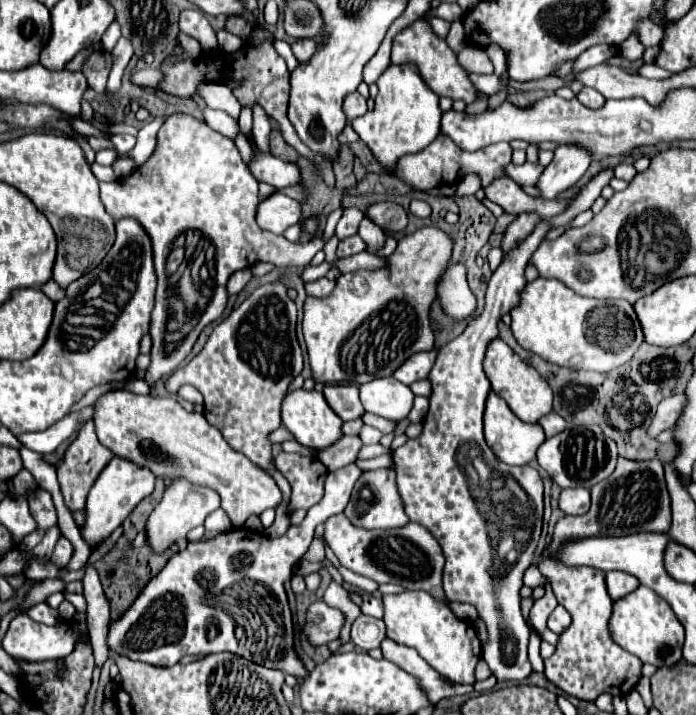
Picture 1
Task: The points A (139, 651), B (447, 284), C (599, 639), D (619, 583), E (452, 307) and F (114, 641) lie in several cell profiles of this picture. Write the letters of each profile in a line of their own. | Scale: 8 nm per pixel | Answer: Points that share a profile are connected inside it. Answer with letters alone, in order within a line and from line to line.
A F
B E
C
D

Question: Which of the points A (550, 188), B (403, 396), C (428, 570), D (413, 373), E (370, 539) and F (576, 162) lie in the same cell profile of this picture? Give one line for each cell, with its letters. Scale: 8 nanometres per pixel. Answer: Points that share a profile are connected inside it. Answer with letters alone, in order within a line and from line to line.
A F
B
C E
D

